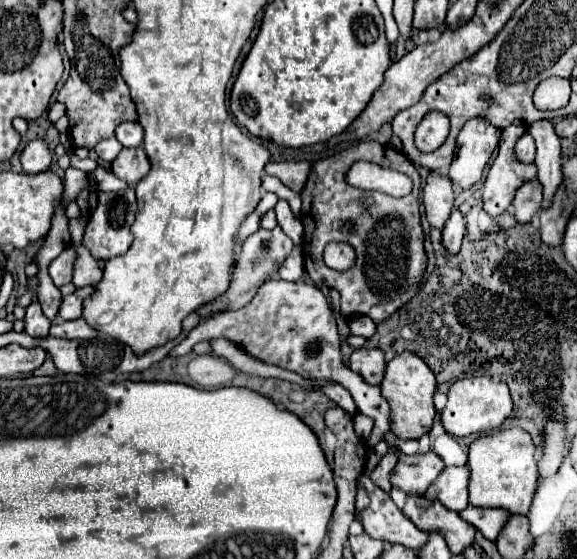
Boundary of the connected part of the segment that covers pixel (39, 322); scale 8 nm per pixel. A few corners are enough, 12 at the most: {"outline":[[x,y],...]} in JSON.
{"outline":[[36,299],[28,305],[24,321],[32,337],[46,337],[52,323]]}

